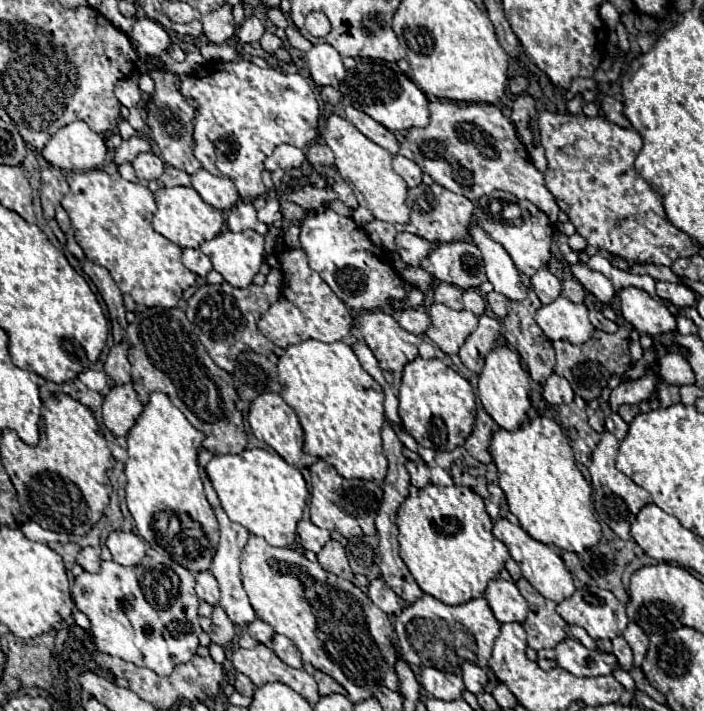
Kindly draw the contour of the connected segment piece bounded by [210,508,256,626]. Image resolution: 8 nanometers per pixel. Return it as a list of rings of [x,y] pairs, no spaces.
[[[212,508],[214,514],[216,514],[216,520],[218,520],[218,528],[220,528],[220,544],[218,544],[218,550],[214,554],[214,560],[212,560],[212,566],[210,566],[210,572],[214,574],[214,578],[218,580],[220,584],[220,606],[226,610],[226,614],[230,616],[230,620],[234,624],[240,624],[240,626],[246,626],[250,624],[256,614],[254,614],[254,608],[250,606],[248,602],[248,596],[242,588],[242,582],[240,582],[240,554],[242,554],[242,548],[246,546],[248,542],[248,530],[242,528],[240,524],[232,522],[226,512],[222,508]]]

